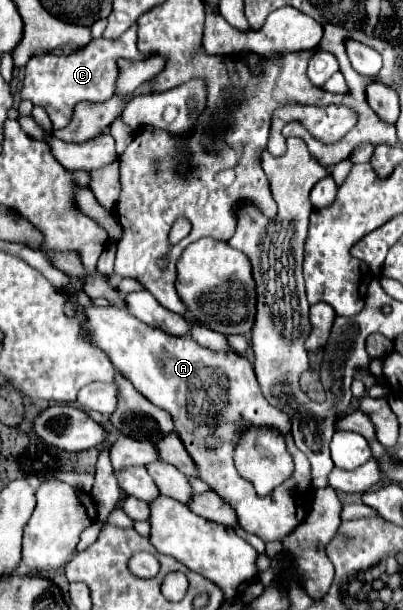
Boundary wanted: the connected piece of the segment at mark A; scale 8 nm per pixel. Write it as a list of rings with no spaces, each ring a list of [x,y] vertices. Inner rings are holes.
[[[85,305],[83,315],[85,319],[81,327],[85,339],[101,349],[111,359],[117,373],[127,377],[141,395],[171,413],[177,435],[185,443],[191,459],[197,463],[201,479],[235,507],[239,525],[265,543],[285,539],[295,531],[307,515],[303,507],[311,495],[309,461],[293,445],[289,415],[271,407],[263,397],[253,365],[235,353],[209,351],[193,339],[173,339],[173,335],[165,335],[163,331],[157,331],[157,327],[141,323],[123,307]],[[251,425],[277,427],[285,439],[289,439],[289,451],[295,459],[293,477],[267,497],[259,497],[247,479],[235,475],[233,447]]]

